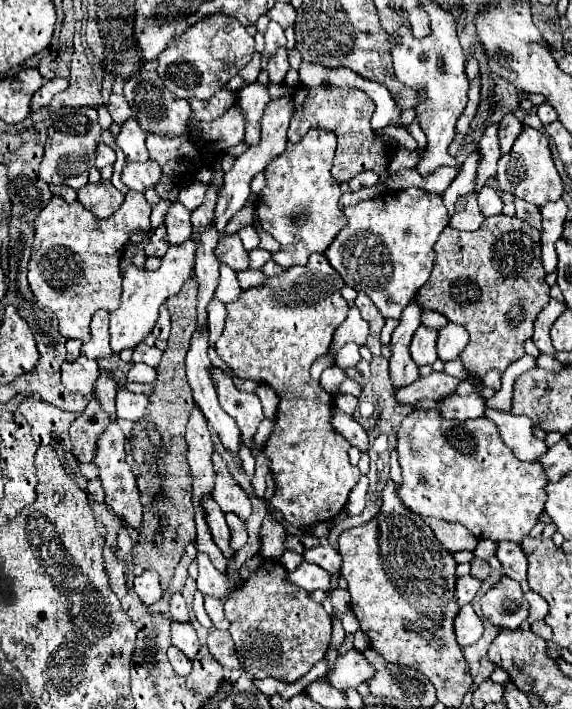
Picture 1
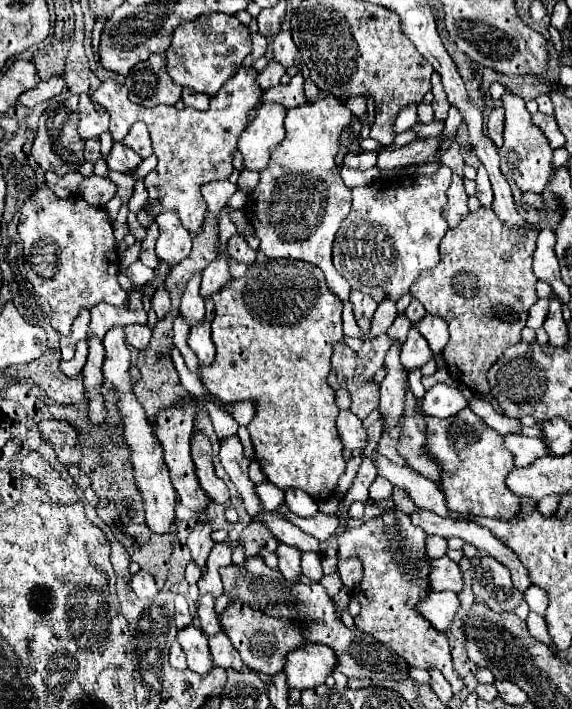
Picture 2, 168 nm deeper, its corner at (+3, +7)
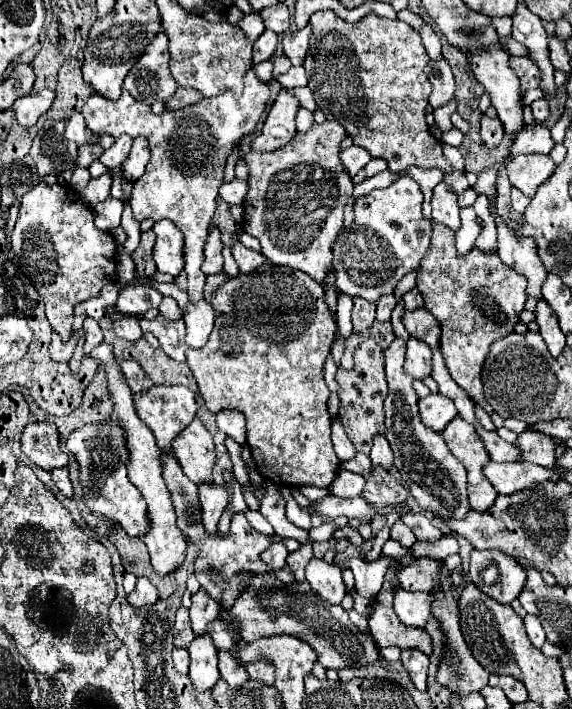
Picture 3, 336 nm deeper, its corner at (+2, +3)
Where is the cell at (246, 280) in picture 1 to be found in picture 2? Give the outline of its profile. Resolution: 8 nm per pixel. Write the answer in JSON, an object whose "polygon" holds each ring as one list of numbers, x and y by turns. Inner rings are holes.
{"polygon":[[217,257,213,261,213,265,209,265,203,271,203,279,201,279,201,297,213,297,217,291,221,291,227,281,231,279,229,273,229,261,225,257]]}

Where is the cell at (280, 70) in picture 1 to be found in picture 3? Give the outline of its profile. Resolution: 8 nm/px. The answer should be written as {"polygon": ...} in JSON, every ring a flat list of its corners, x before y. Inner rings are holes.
{"polygon":[[306,25,300,31,284,35,284,39,282,39,284,55,292,61,292,65,302,65,304,63,304,57,306,57,308,47,310,47,310,37,312,37,310,25]]}

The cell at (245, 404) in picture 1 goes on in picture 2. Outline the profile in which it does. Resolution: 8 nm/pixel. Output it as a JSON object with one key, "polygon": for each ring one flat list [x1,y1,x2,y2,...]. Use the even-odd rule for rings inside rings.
{"polygon":[[205,321,203,325,193,327,193,329,189,331,187,345,193,349,193,353,199,357,199,361,201,361,203,365,211,365,211,363,213,363,215,347,213,347,213,341,211,341,211,327,209,327,207,321]]}

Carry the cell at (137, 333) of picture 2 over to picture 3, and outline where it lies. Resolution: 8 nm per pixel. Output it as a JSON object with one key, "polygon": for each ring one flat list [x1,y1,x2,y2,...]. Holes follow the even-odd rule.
{"polygon":[[114,309,114,321,112,321,112,327,114,327,114,333,116,337,120,339,126,339,130,343,134,343,136,339,142,337,142,329,138,325,138,317,136,315,124,315,120,313,118,309]]}

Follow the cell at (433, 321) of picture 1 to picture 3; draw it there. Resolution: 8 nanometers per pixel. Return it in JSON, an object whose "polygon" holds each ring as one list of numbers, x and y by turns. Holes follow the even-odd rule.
{"polygon":[[416,287,410,289,410,291,404,295,404,303,406,303,406,309,418,309,418,307,422,307,422,305,424,305,422,293,420,293]]}

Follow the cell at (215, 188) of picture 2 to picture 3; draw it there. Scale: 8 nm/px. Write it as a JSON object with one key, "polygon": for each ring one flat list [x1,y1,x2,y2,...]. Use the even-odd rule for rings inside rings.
{"polygon":[[234,179,230,183,222,183,220,187,220,197,228,203,228,205,238,205,244,201,244,195,248,193,248,183,244,179]]}

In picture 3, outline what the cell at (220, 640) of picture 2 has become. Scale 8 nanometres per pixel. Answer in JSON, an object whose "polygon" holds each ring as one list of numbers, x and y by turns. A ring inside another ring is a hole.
{"polygon":[[220,651,218,659,220,659,220,675,230,687,240,687,248,679,246,669,230,655,230,651]]}

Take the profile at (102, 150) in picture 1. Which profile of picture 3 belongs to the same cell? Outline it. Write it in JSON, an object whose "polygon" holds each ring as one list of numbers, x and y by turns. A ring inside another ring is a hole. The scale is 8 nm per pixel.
{"polygon":[[80,145,78,147,78,157,76,157,76,167,88,167,92,161,96,161,102,155,102,147,100,145]]}

